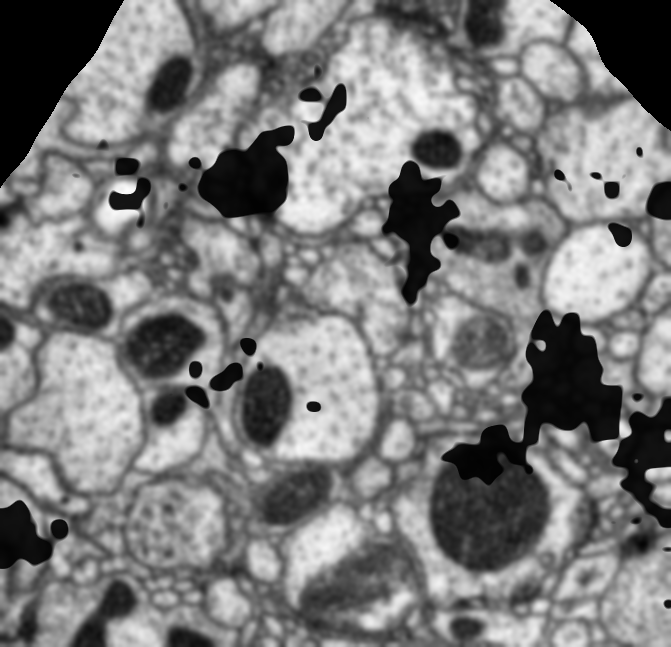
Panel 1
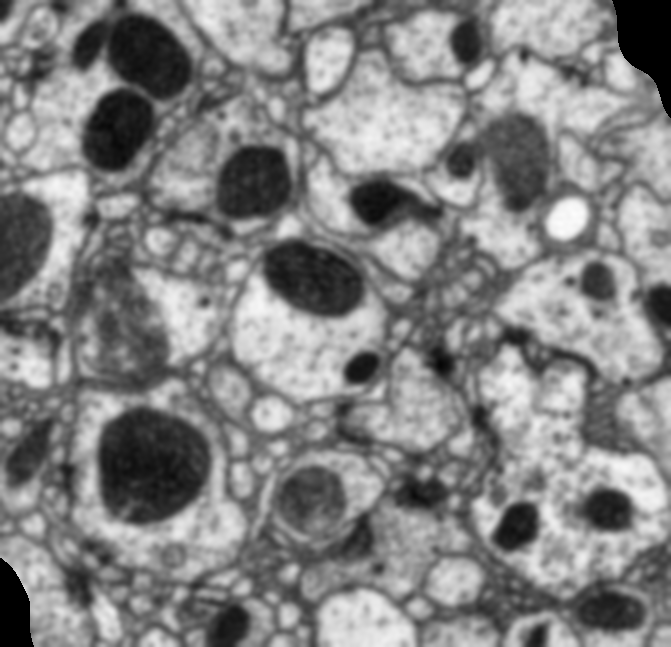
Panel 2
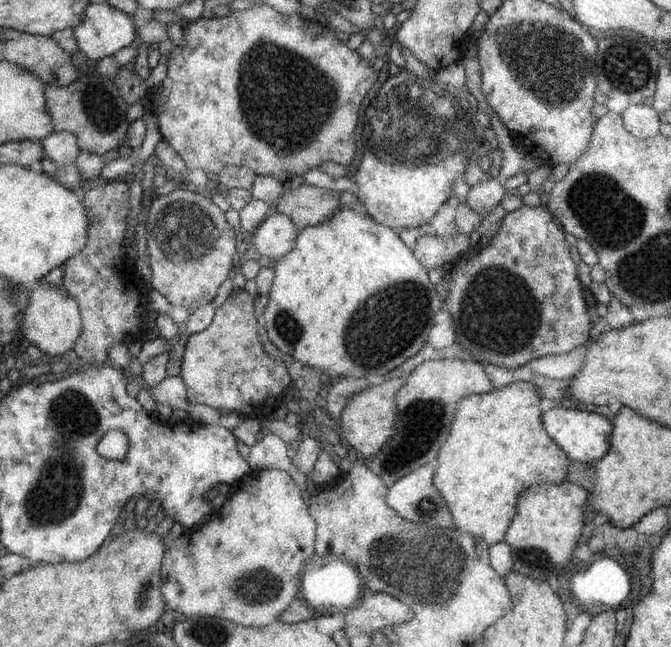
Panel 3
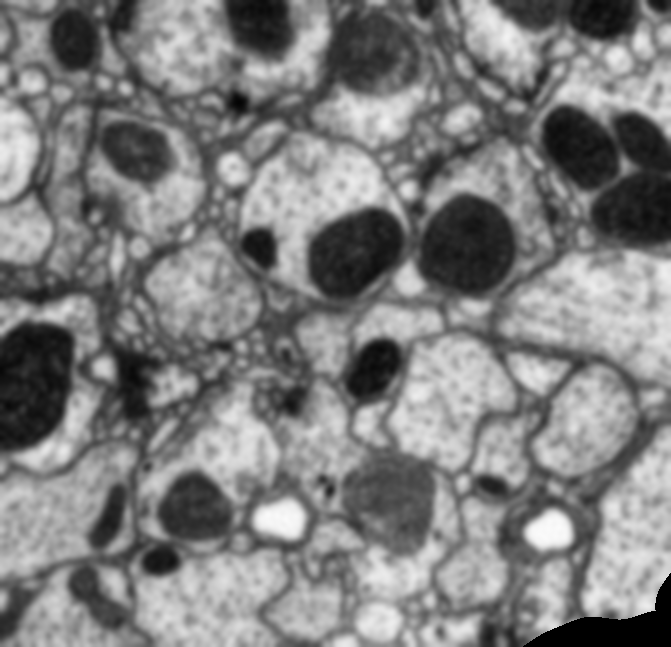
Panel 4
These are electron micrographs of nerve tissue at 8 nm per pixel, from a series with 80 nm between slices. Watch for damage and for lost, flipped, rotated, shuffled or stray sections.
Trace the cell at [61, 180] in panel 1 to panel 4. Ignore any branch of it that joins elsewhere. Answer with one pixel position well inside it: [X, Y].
[334, 536]

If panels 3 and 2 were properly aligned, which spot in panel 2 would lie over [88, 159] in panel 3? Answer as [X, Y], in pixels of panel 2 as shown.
[286, 621]

